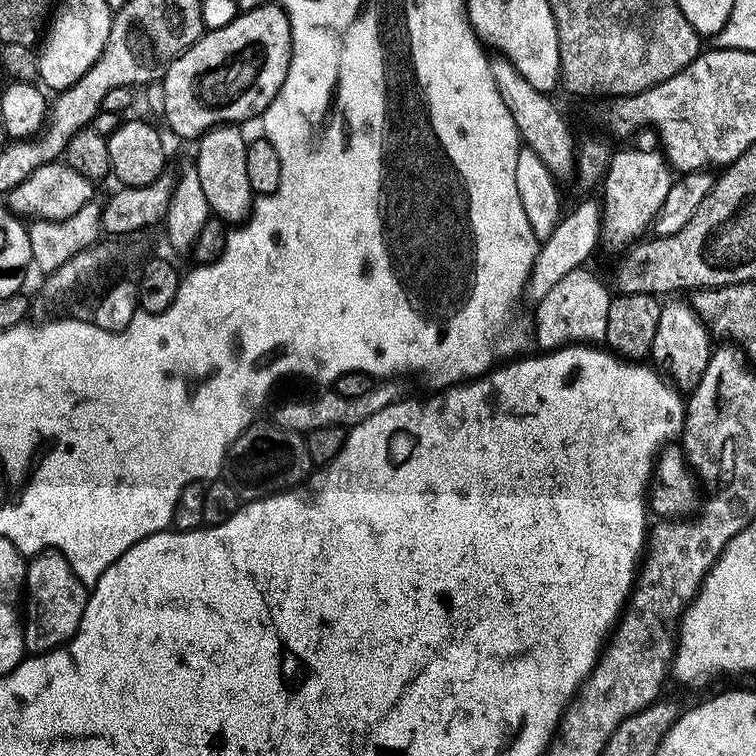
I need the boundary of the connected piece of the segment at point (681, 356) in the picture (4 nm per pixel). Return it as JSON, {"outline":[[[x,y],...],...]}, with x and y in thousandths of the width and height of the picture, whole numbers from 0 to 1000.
{"outline":[[[897,394],[885,396],[884,398],[889,398],[880,401],[873,409],[870,442],[865,442],[860,476],[901,520],[909,521],[923,511],[923,505],[929,505],[929,495],[942,471],[944,450],[931,425],[915,409],[914,401],[905,398],[903,402],[892,396]]]}

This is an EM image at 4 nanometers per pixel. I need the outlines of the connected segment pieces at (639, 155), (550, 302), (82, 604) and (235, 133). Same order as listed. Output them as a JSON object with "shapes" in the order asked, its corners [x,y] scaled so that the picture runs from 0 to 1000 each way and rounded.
{"shapes":[[[[816,194],[796,239],[799,265],[796,263],[794,315],[798,327],[825,331],[841,323],[861,303],[870,278],[876,278],[876,267],[881,267],[881,257],[886,257],[890,237],[890,224],[872,194]]],[[[776,353],[754,357],[720,394],[708,401],[709,413],[706,421],[709,426],[706,437],[716,464],[730,464],[734,460],[751,459],[755,454],[798,454],[802,444],[802,426],[810,389],[806,380],[802,376],[799,378],[779,357]]],[[[65,728],[36,742],[32,786],[34,790],[34,803],[29,810],[32,854],[38,864],[52,865],[69,862],[94,847],[95,840],[106,831],[119,783],[98,759],[90,739],[81,730]]],[[[287,167],[263,181],[257,220],[262,225],[262,241],[267,241],[267,257],[272,257],[276,276],[302,299],[317,299],[333,284],[336,255],[331,234],[325,230],[325,198],[329,187],[323,185],[312,167]]]]}

